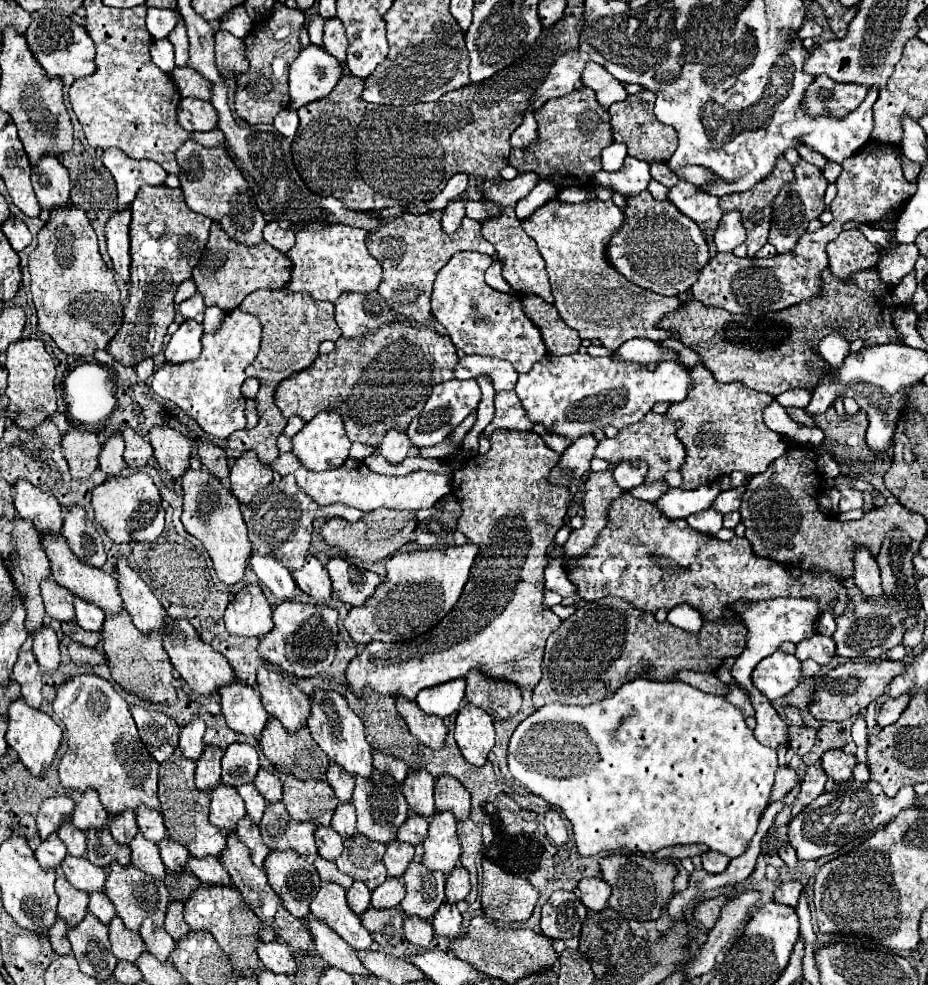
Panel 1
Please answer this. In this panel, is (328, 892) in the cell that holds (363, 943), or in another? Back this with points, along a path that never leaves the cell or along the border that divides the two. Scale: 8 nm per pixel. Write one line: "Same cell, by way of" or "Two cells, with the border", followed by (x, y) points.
Same cell, by way of (350, 938), (340, 921)

